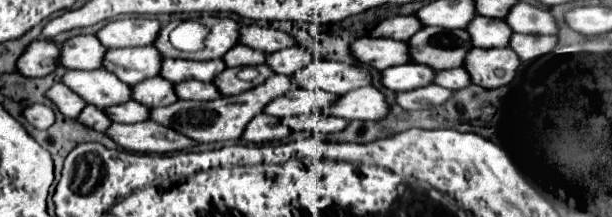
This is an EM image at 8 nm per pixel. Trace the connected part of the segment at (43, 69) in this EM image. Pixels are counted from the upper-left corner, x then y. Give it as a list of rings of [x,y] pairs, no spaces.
[[[35,40],[19,56],[19,60],[17,60],[17,72],[23,74],[23,76],[27,76],[27,78],[47,76],[47,74],[51,74],[57,68],[57,64],[55,64],[55,60],[59,60],[59,54],[57,52],[59,52],[59,46],[55,42],[51,42],[51,40]]]

